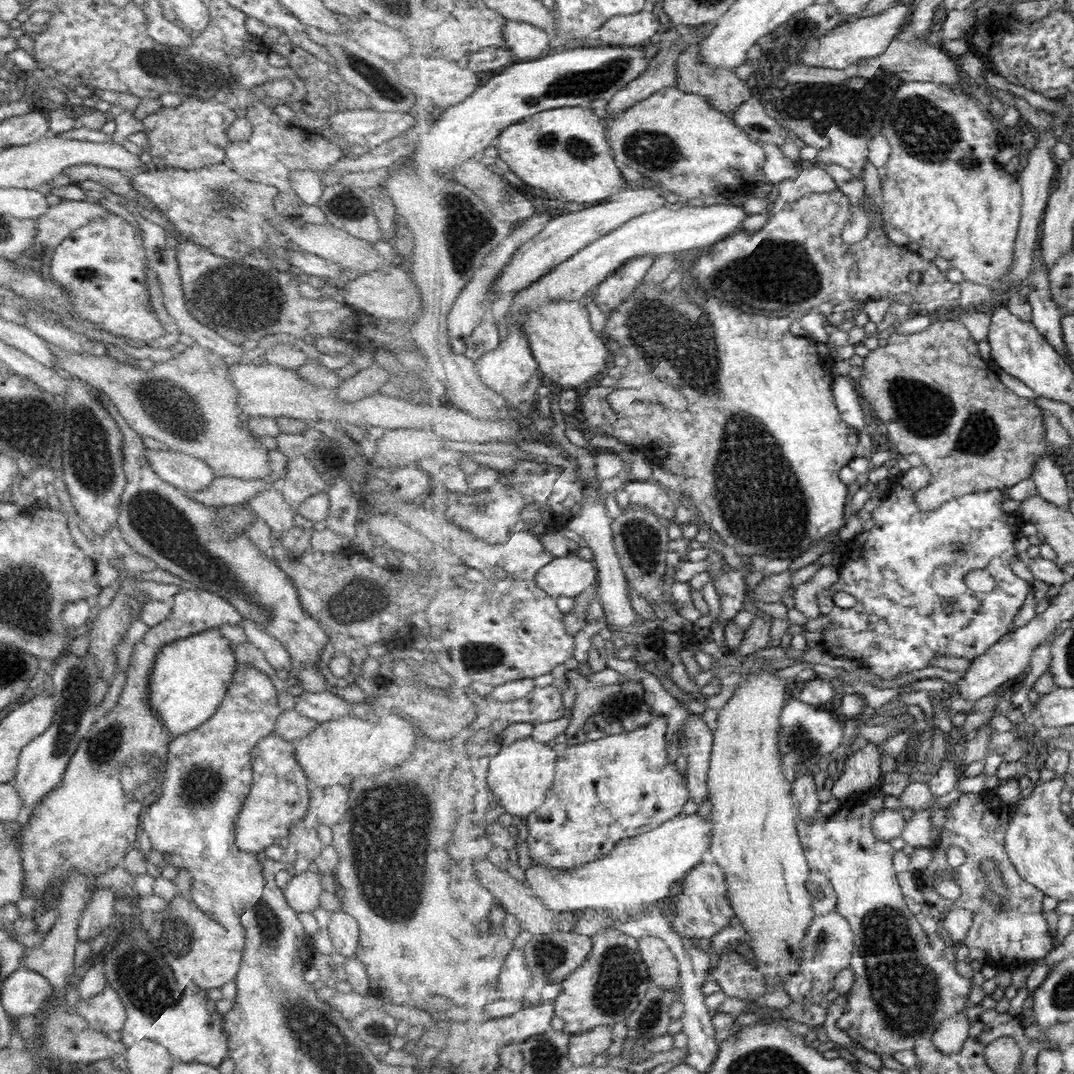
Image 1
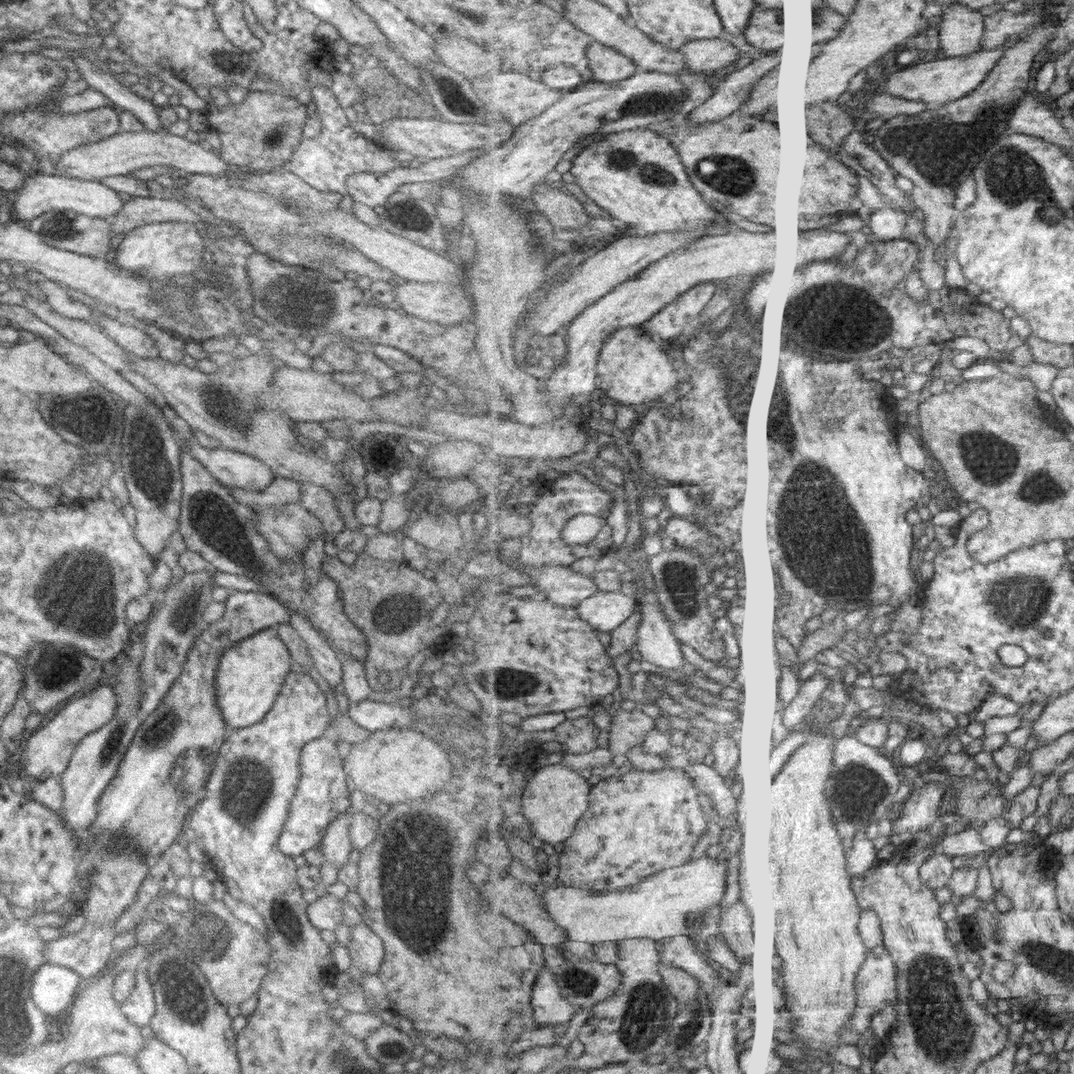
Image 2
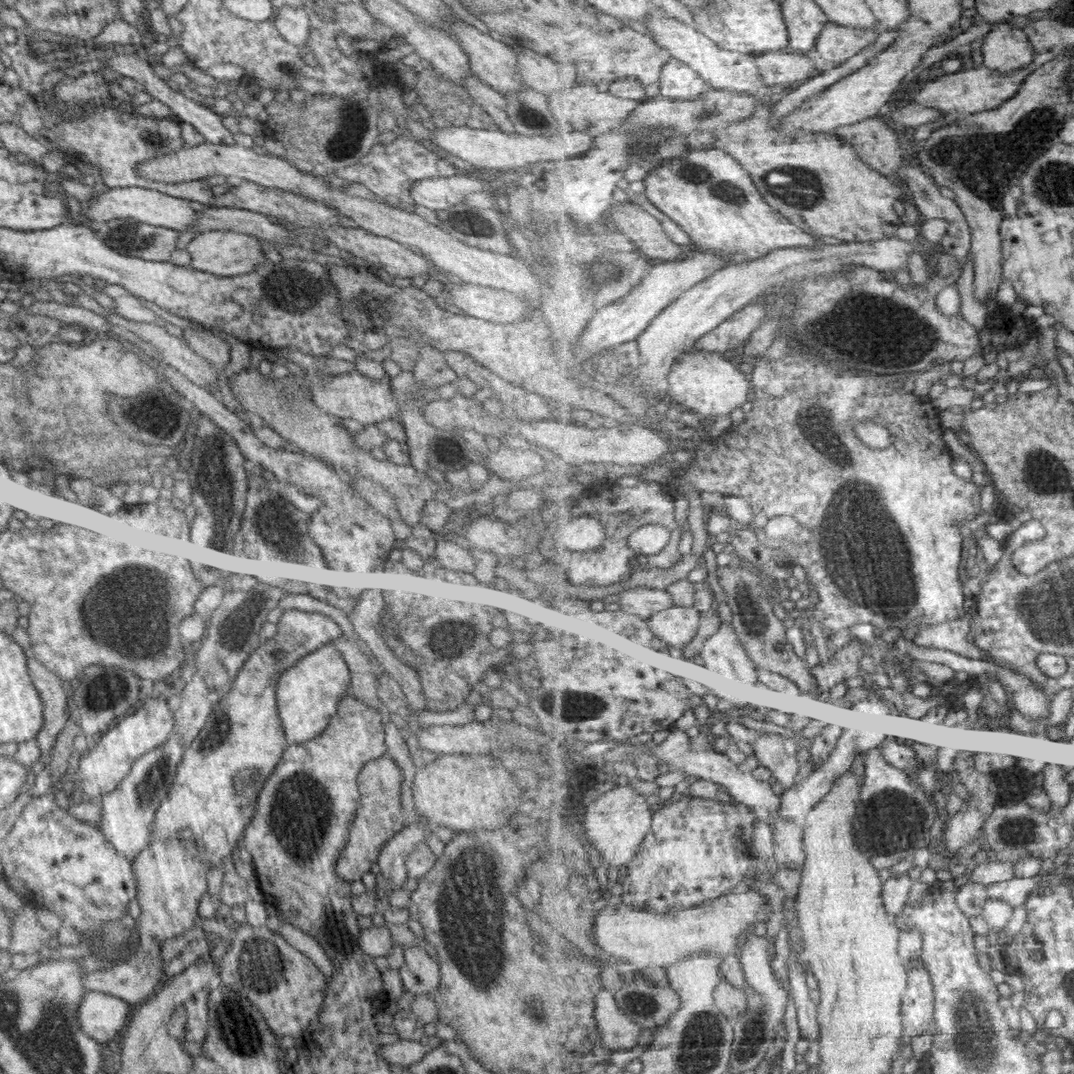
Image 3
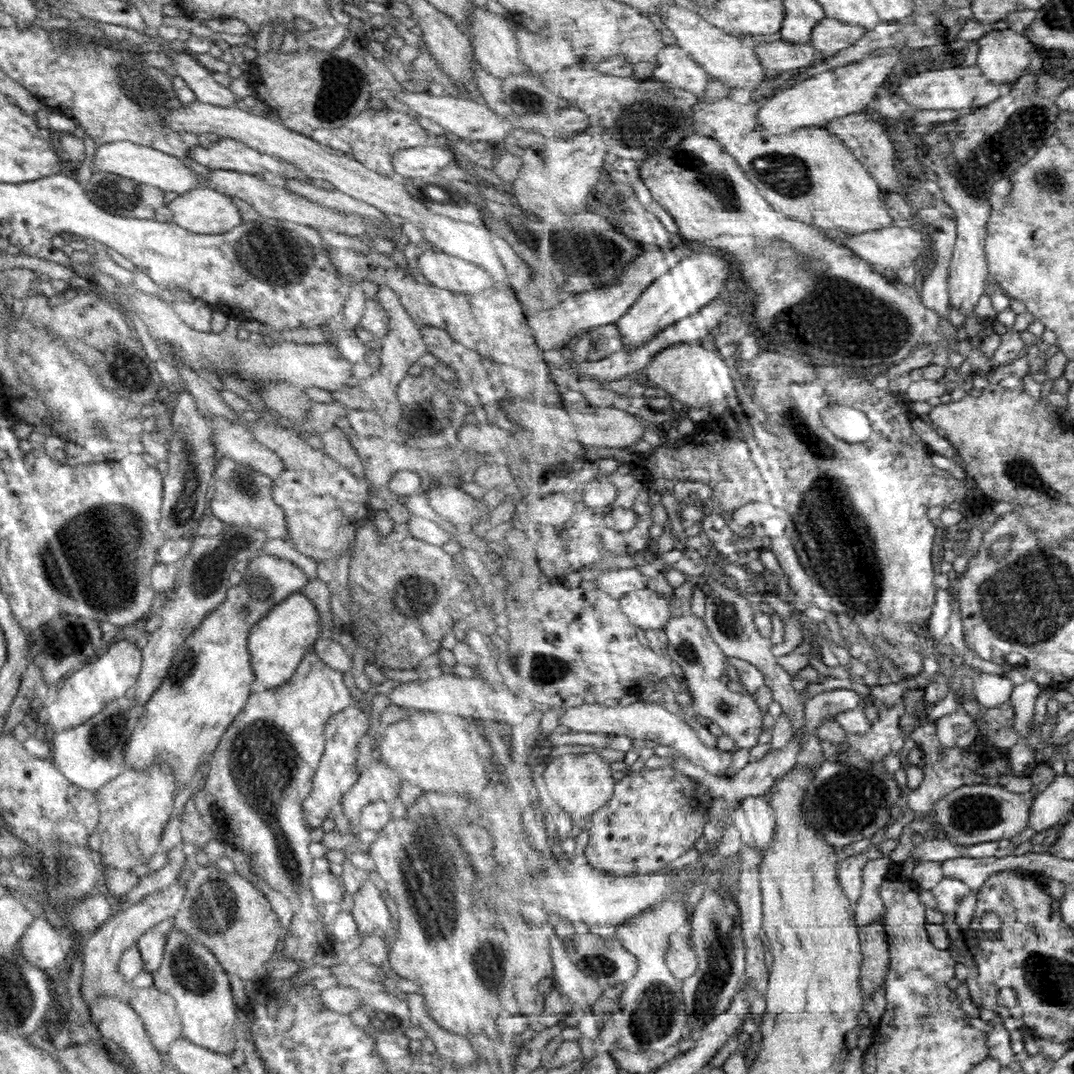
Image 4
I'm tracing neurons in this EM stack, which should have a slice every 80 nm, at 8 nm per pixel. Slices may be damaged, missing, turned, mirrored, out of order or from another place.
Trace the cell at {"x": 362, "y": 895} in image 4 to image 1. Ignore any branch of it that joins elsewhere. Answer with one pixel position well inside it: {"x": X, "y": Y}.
{"x": 343, "y": 932}

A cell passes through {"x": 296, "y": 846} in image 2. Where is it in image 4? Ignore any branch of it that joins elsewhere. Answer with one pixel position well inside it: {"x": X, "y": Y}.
{"x": 336, "y": 772}

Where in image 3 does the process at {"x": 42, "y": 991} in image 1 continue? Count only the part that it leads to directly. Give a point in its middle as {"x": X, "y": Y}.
{"x": 101, "y": 1017}

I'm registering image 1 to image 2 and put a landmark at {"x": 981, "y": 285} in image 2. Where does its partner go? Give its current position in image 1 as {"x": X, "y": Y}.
{"x": 908, "y": 238}

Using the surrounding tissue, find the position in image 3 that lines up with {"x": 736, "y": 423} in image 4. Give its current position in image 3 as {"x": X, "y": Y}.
{"x": 761, "y": 439}

